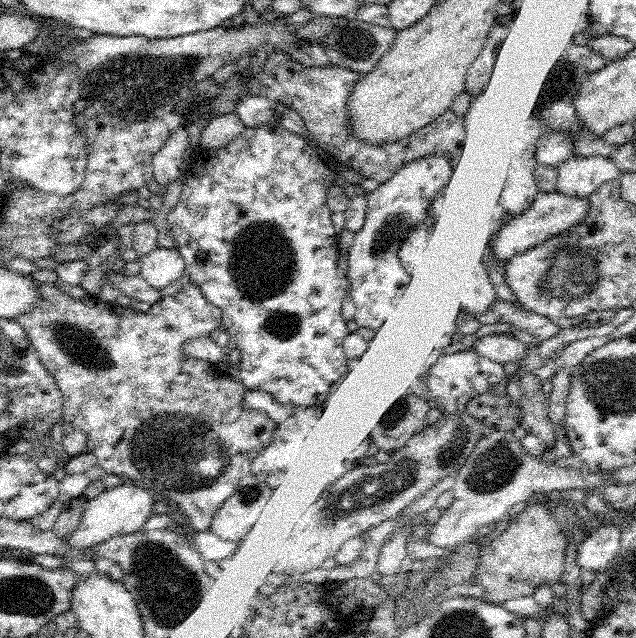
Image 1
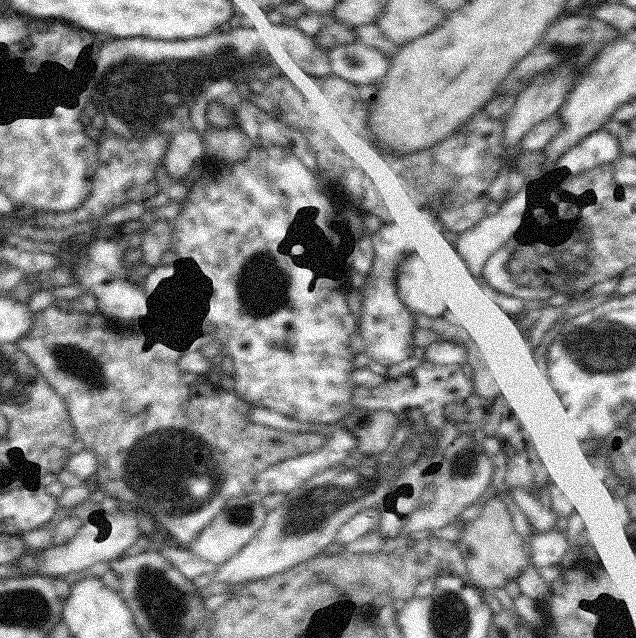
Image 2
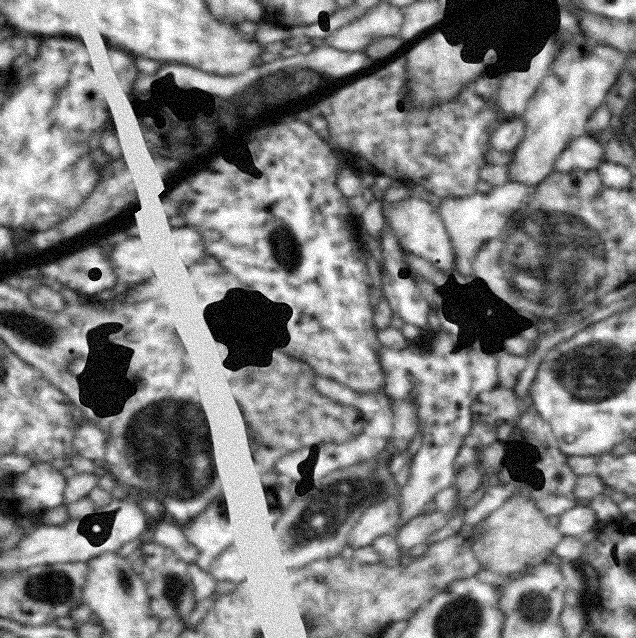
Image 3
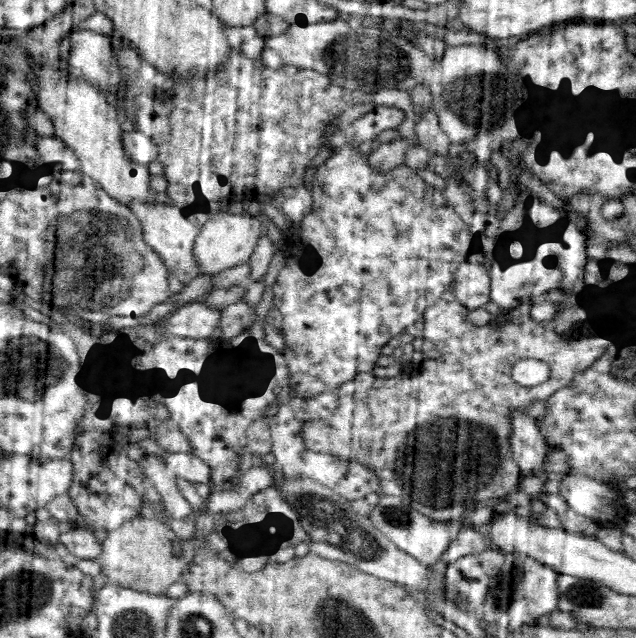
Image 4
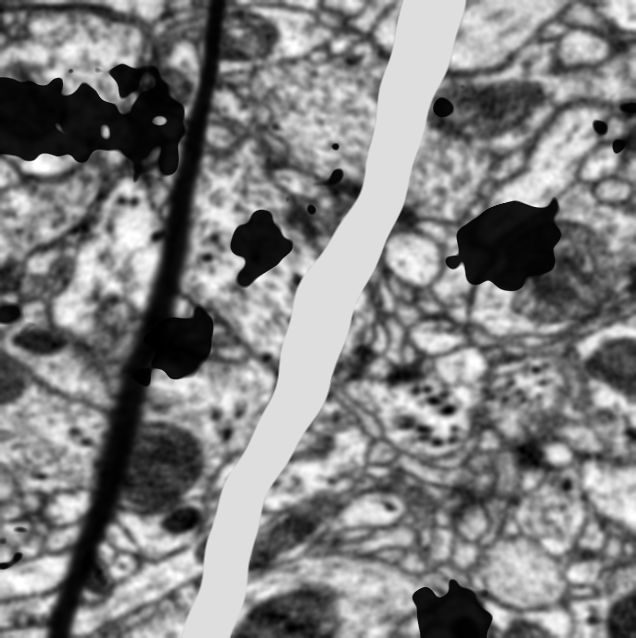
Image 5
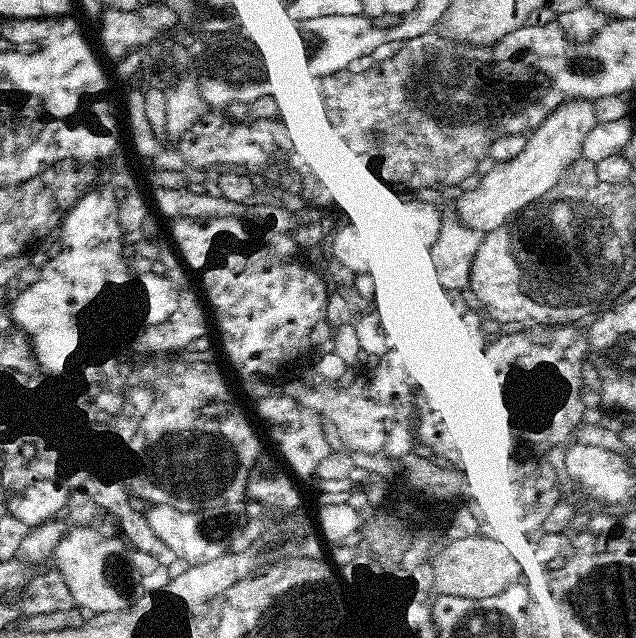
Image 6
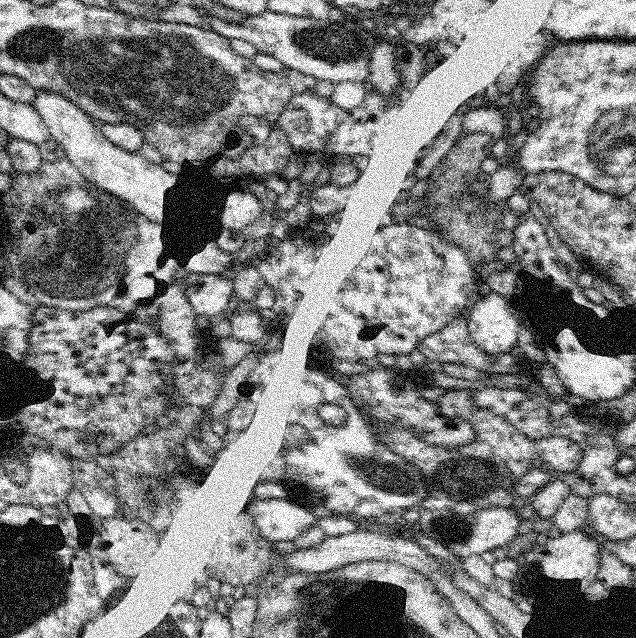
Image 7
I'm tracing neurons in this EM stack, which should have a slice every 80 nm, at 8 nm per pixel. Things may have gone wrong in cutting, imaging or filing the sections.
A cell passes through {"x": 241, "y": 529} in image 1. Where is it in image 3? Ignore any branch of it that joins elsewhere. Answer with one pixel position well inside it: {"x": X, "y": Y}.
{"x": 209, "y": 535}

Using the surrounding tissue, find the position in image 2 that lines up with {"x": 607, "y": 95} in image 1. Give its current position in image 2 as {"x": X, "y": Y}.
{"x": 623, "y": 66}

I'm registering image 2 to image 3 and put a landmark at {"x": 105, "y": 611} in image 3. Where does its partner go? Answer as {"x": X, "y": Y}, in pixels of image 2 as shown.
{"x": 81, "y": 623}

